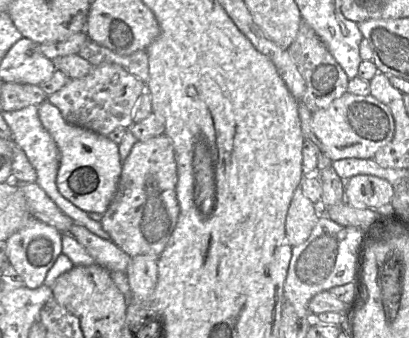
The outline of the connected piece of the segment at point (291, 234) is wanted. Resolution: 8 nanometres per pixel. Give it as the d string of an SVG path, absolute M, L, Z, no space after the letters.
M300 184L294 191L286 216L286 236L292 247L309 238L321 214L321 206L313 204L305 196Z

